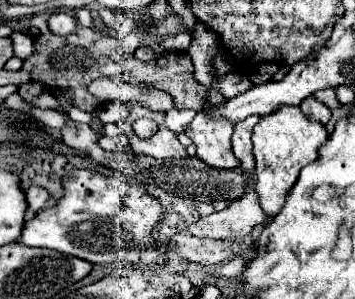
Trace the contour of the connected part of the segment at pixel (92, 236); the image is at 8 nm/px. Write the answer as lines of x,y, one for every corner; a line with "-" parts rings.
69,169
63,179
63,197
39,211
33,219
25,221
25,229
21,235
21,243
29,247
47,247
61,251
65,255
77,255
79,259
85,259
89,263
97,265
109,265
109,263
123,263
131,267
163,267
167,261
167,255
159,249
161,241
157,237
159,221
163,219
163,207
161,203
149,195
143,193
131,185
125,183
125,177
111,177
101,175
93,169

